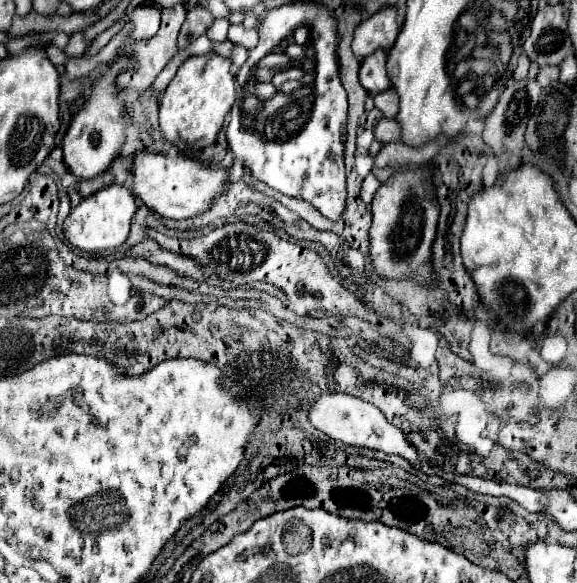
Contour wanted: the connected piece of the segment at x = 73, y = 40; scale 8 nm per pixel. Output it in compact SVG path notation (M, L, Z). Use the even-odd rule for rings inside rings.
M77 32L70 36L69 43L64 51L68 57L77 57L86 51L86 41L83 32Z

